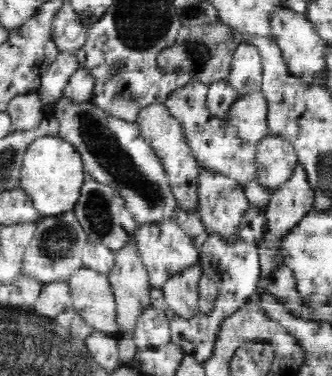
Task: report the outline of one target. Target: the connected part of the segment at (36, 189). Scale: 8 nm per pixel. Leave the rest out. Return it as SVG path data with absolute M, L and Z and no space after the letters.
M41 135L37 137L25 152L21 168L20 188L22 188L38 214L42 217L54 217L74 210L81 188L85 182L86 170L73 143L67 142L58 135Z

